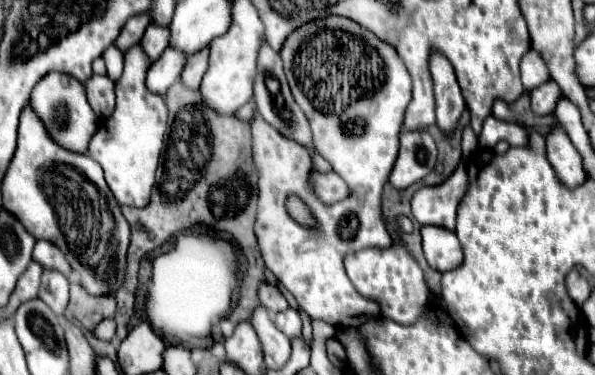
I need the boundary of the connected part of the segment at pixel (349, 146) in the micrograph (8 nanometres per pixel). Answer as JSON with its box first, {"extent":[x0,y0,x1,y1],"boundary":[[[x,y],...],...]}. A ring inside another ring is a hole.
{"extent":[251,37,411,327],"boundary":[[[377,37],[369,43],[375,47],[375,51],[379,51],[379,59],[383,59],[383,67],[387,67],[387,79],[383,79],[383,87],[379,87],[371,99],[359,99],[359,103],[351,103],[349,111],[345,111],[345,117],[325,117],[321,111],[315,111],[311,101],[303,95],[299,83],[295,83],[291,67],[285,71],[295,101],[309,117],[317,153],[333,165],[333,171],[339,173],[341,179],[345,179],[351,189],[351,197],[333,205],[323,205],[323,201],[317,199],[315,191],[309,187],[309,173],[313,171],[309,151],[301,145],[295,145],[295,141],[281,137],[275,129],[271,129],[269,123],[265,123],[265,119],[261,119],[259,113],[255,113],[251,129],[253,161],[259,171],[259,209],[255,235],[265,265],[311,319],[321,319],[333,327],[359,327],[381,315],[379,303],[363,297],[351,285],[343,269],[343,255],[367,247],[387,249],[393,245],[381,221],[381,191],[397,159],[399,131],[407,103],[411,101],[411,77],[393,47],[387,43],[381,45]],[[289,193],[299,195],[311,207],[313,215],[317,215],[317,231],[305,231],[287,215],[285,197]]]}

